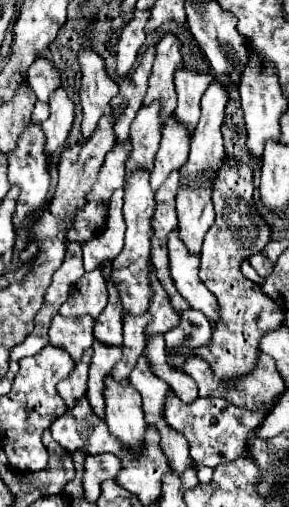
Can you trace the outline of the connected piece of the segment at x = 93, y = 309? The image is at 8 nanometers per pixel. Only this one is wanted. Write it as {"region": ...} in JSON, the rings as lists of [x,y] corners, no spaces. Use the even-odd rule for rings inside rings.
{"region":[[[102,269],[84,273],[74,289],[70,289],[70,297],[60,307],[62,317],[82,317],[90,315],[92,319],[98,319],[100,311],[108,303],[108,283],[102,275]]]}

